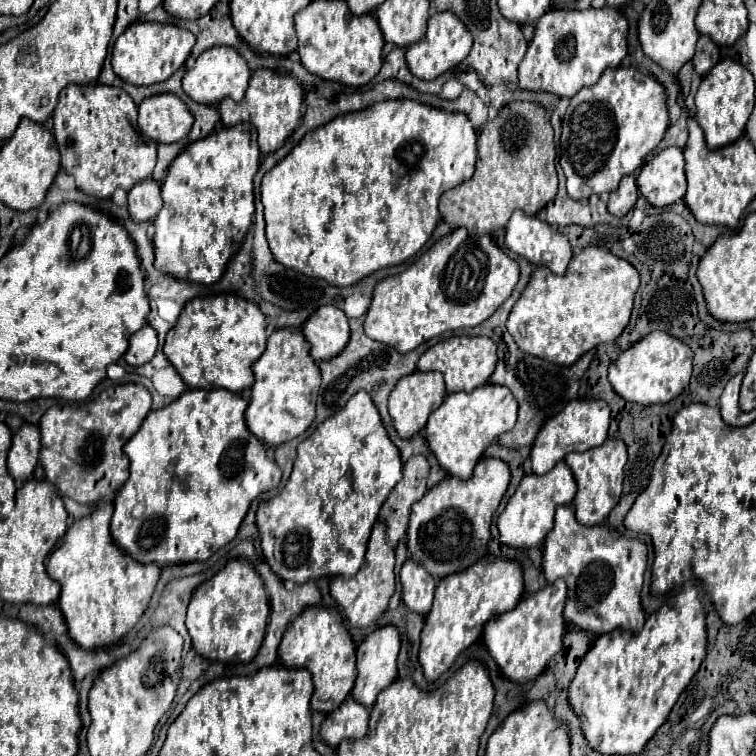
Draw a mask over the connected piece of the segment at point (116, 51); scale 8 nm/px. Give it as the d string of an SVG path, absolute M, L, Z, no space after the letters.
M135 22L131 24L113 46L113 70L121 80L135 86L149 86L155 82L167 80L175 70L179 70L185 58L195 46L195 36L179 26L161 24L161 22Z

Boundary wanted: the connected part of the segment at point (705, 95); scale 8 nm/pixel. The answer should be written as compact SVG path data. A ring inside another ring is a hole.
M721 60L715 64L715 68L711 68L707 76L703 76L701 86L695 94L695 106L695 120L703 128L705 140L711 148L723 148L723 144L735 142L745 132L745 124L755 106L755 86L751 72L737 60Z

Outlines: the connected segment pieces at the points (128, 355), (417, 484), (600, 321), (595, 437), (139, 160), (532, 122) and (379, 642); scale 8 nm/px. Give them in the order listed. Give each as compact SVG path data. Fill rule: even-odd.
M143 326L129 338L129 348L125 352L125 362L129 366L147 364L157 350L157 332L151 326Z
M411 456L405 462L403 478L391 490L387 500L381 506L379 518L387 524L387 538L395 546L407 532L409 512L415 502L423 498L427 492L429 478L429 462L425 456Z
M587 246L571 258L563 276L555 276L545 266L535 268L509 314L507 330L523 352L571 366L579 356L603 342L615 340L625 330L639 278L637 268L627 260L599 246Z
M571 400L563 412L553 416L539 430L533 448L531 448L531 464L535 474L547 474L559 460L563 460L569 452L585 452L605 442L607 430L611 422L611 410L603 400Z
M69 84L61 92L53 112L53 134L61 154L61 168L71 174L77 188L89 196L109 198L117 188L131 190L153 172L157 142L139 130L137 106L121 88Z
M517 100L503 106L499 114L481 128L475 174L441 196L439 212L453 228L463 226L471 234L483 236L505 228L513 210L535 216L555 194L555 144L547 110L537 102Z
M393 624L381 626L377 630L373 630L357 648L357 680L355 680L355 688L351 694L355 694L355 700L359 700L363 706L371 708L375 704L377 694L387 688L395 678L397 678L397 654L401 648L401 640L399 640L399 630Z

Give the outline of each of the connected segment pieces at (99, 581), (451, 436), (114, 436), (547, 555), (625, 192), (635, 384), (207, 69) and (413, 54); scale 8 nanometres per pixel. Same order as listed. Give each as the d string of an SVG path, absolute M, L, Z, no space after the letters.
M97 504L95 510L75 520L59 544L45 558L47 574L61 584L59 606L69 636L81 648L103 648L125 636L145 612L159 580L157 564L139 564L125 550L117 548L109 534L113 504Z
M483 384L471 392L447 394L443 404L429 416L427 442L433 450L439 466L455 478L467 480L473 474L475 464L483 456L485 448L499 436L509 432L517 422L517 400L507 386Z
M117 384L103 390L97 398L79 404L55 404L51 406L39 422L41 450L39 462L45 468L49 482L59 486L59 492L77 500L79 504L97 504L101 500L111 500L129 476L129 460L123 454L125 442L139 430L141 422L151 410L151 394L139 384Z
M573 506L555 510L555 526L543 544L543 574L547 582L563 578L567 582L567 604L563 616L567 622L587 628L595 634L607 634L615 628L639 632L645 624L641 608L641 588L647 568L647 546L631 540L603 524L583 526L575 520Z
M629 174L621 180L619 188L613 190L609 194L609 202L607 202L607 208L613 216L625 216L637 202L637 196L639 196L639 188L635 184L635 176Z
M655 330L619 354L619 358L609 366L609 382L621 398L633 404L665 404L679 396L689 384L691 360L693 352L687 344L667 332Z
M209 48L195 60L193 68L185 72L183 90L191 100L201 104L219 104L227 96L239 102L245 96L249 76L251 70L247 66L247 60L235 48Z
M437 12L427 22L425 38L407 48L407 66L413 72L413 76L417 76L421 80L435 80L443 72L457 66L469 54L471 46L473 46L473 36L457 20L457 16L451 12Z

